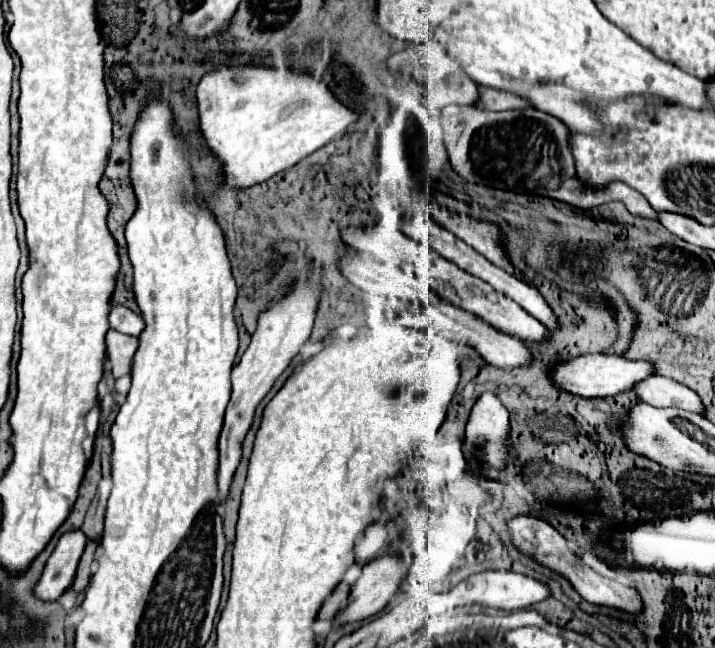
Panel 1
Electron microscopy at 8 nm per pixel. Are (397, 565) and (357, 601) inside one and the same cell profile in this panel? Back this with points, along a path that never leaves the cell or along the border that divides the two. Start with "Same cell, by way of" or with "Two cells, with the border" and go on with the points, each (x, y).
Same cell, by way of (360, 602)

